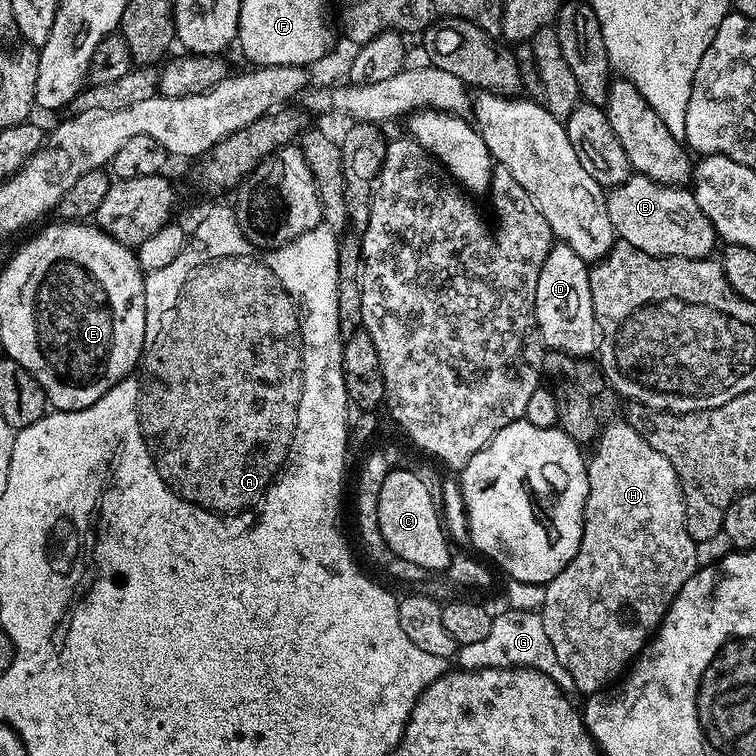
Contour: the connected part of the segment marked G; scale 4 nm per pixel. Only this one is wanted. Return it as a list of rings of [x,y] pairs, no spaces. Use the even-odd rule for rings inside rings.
[[[539,611],[496,612],[490,631],[479,642],[461,644],[458,648],[459,667],[464,670],[481,668],[539,668],[552,670],[557,667],[556,655],[546,638],[546,626],[542,626]]]

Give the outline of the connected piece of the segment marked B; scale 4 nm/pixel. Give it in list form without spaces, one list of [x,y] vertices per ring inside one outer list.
[[[635,173],[626,183],[611,189],[606,200],[610,222],[617,237],[646,254],[703,260],[709,259],[718,245],[713,223],[698,206],[693,191],[687,187],[656,183]]]

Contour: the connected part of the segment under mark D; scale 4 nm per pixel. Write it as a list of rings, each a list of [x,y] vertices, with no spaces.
[[[553,243],[550,254],[546,254],[536,287],[536,325],[545,349],[581,358],[591,357],[597,351],[598,333],[590,298],[588,269],[586,261],[578,258],[578,254],[574,254],[566,243]]]

